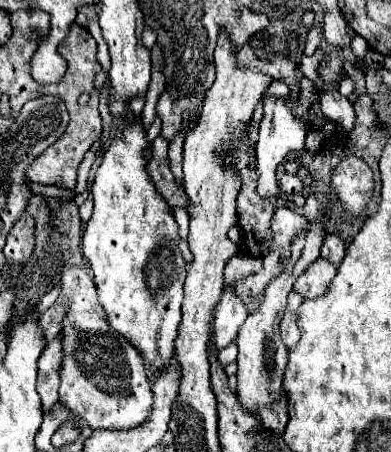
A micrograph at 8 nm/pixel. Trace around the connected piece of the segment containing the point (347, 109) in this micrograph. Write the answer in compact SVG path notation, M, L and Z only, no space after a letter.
M322 91L320 105L322 113L326 113L326 117L332 117L332 121L338 123L340 135L348 135L354 129L356 125L354 105L348 99L344 99L338 91Z

